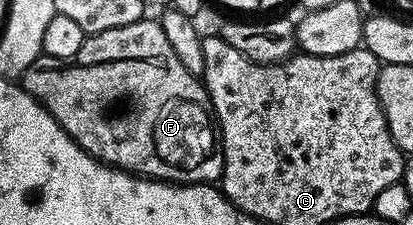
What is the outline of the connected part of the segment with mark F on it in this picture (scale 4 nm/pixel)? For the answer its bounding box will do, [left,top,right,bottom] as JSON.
[22,18,224,184]

